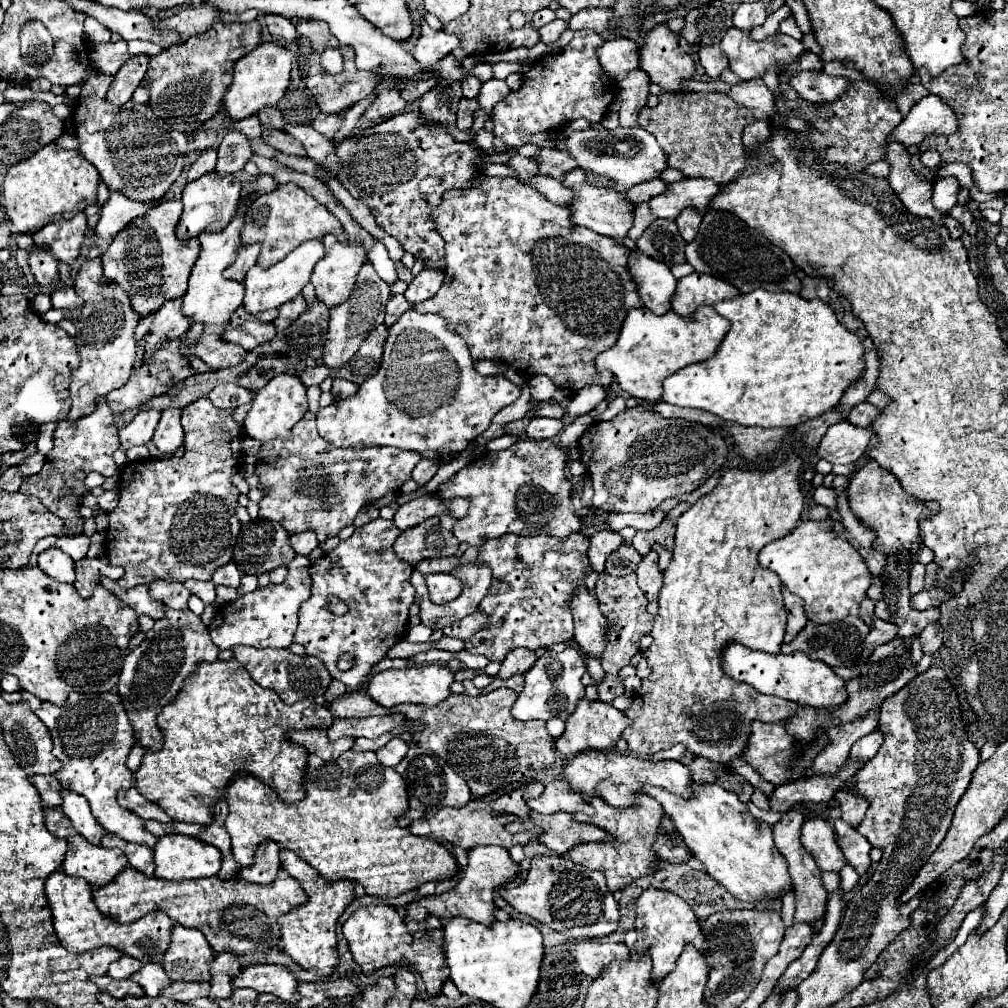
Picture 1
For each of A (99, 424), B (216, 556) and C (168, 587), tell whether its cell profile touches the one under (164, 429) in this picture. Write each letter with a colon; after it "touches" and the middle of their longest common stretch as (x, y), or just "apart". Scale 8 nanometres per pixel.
A: apart
B: touches (182, 426)
C: apart

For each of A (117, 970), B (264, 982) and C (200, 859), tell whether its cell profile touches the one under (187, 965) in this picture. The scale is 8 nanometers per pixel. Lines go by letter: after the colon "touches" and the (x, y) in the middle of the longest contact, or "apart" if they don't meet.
A: apart
B: apart
C: apart

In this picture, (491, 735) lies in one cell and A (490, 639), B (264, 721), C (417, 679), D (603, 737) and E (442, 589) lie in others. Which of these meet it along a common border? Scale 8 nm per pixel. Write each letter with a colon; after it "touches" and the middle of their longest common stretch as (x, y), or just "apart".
A: apart
B: touches (329, 709)
C: touches (403, 703)
D: touches (555, 748)
E: apart

